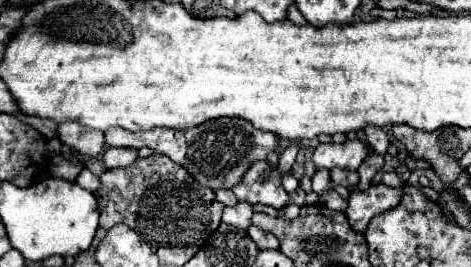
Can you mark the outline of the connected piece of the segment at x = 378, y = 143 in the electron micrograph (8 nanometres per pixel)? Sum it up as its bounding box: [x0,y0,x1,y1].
[364,126,390,154]

